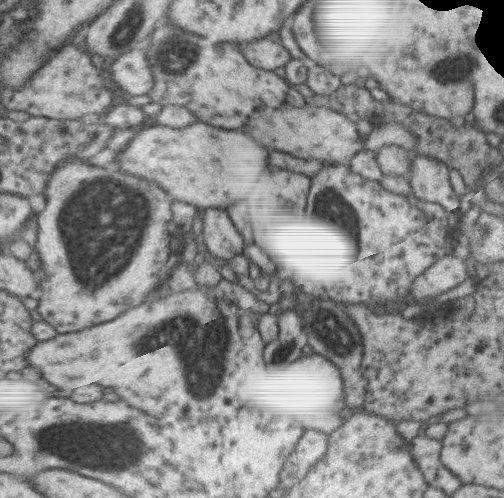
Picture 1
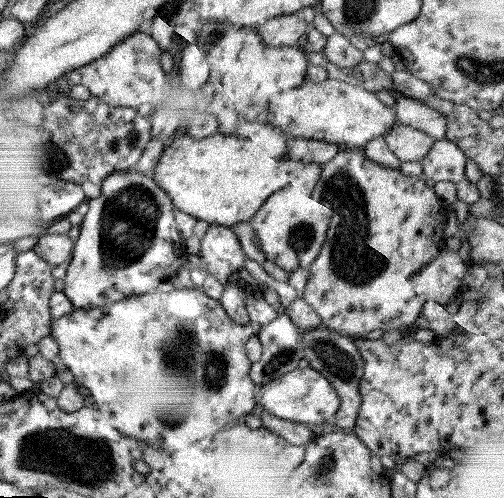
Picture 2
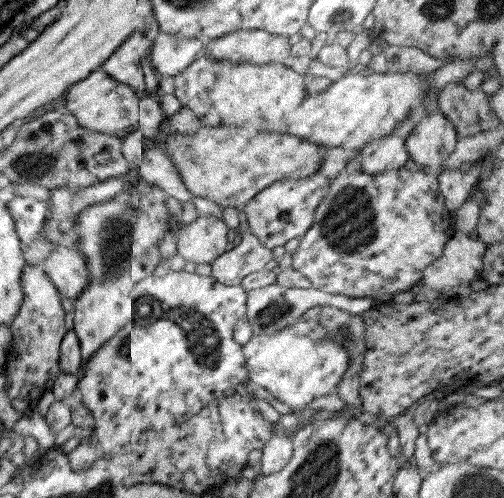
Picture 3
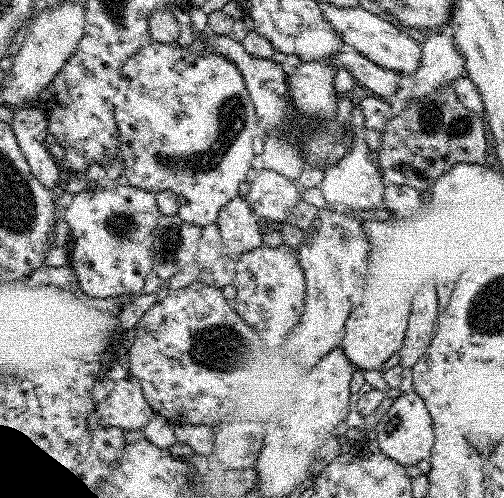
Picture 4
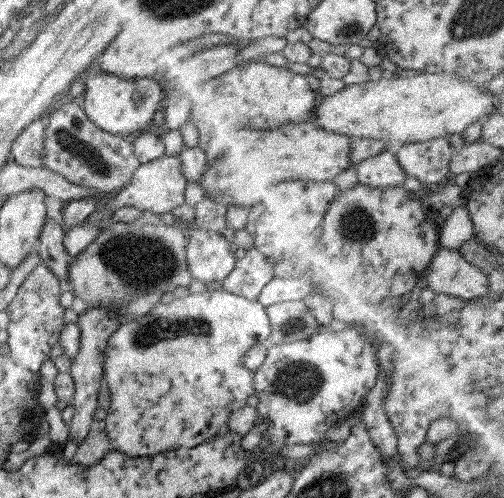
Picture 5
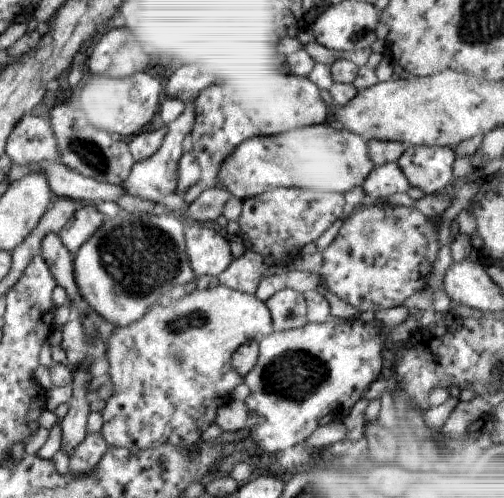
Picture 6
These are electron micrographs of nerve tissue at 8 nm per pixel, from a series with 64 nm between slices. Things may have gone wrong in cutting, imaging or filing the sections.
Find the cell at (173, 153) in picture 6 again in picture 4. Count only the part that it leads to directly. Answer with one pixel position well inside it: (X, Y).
(355, 183)

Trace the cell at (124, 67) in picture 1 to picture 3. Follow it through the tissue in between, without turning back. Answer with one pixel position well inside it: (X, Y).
(169, 54)

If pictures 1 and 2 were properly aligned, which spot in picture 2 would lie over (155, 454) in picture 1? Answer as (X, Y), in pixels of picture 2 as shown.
(127, 472)

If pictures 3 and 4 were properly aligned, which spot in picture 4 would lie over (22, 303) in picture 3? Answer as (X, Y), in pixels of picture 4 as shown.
(318, 17)

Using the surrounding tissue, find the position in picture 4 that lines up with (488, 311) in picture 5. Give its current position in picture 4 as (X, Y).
(72, 419)

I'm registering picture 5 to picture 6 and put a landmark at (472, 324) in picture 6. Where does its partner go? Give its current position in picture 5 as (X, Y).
(467, 318)

